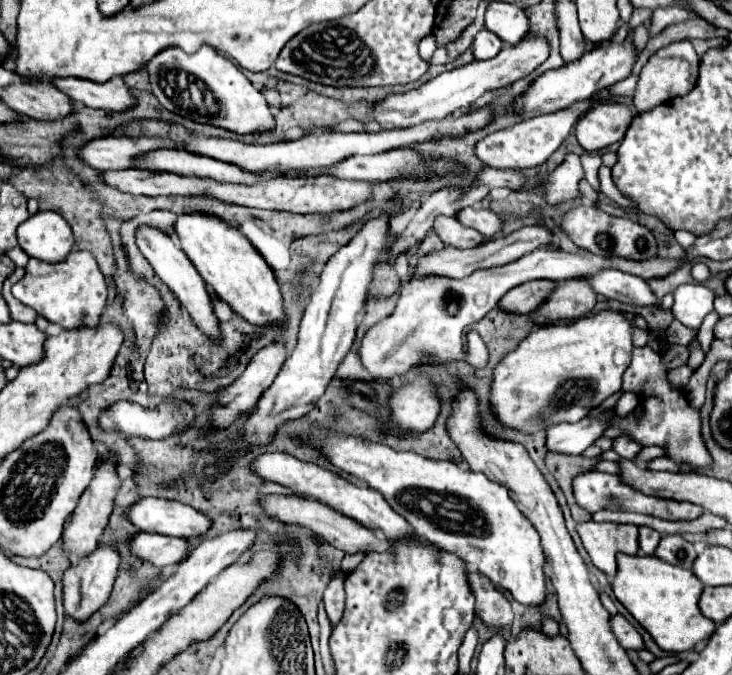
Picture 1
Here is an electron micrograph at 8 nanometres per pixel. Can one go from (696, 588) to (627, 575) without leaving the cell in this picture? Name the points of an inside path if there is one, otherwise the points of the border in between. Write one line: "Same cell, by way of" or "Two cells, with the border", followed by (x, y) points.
Same cell, by way of (663, 582)

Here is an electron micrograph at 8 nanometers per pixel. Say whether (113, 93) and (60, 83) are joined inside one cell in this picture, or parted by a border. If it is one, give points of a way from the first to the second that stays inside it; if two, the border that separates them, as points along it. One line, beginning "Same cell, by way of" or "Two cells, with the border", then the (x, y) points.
Same cell, by way of (87, 87)

